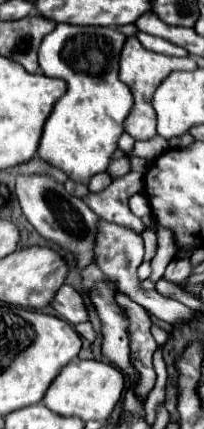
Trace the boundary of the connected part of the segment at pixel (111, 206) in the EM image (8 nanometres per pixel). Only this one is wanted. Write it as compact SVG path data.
M126 173L110 183L100 193L88 193L82 201L88 203L88 207L106 221L114 223L126 223L126 227L134 227L134 231L142 233L144 223L130 211L128 199L142 189L144 181L140 173Z

